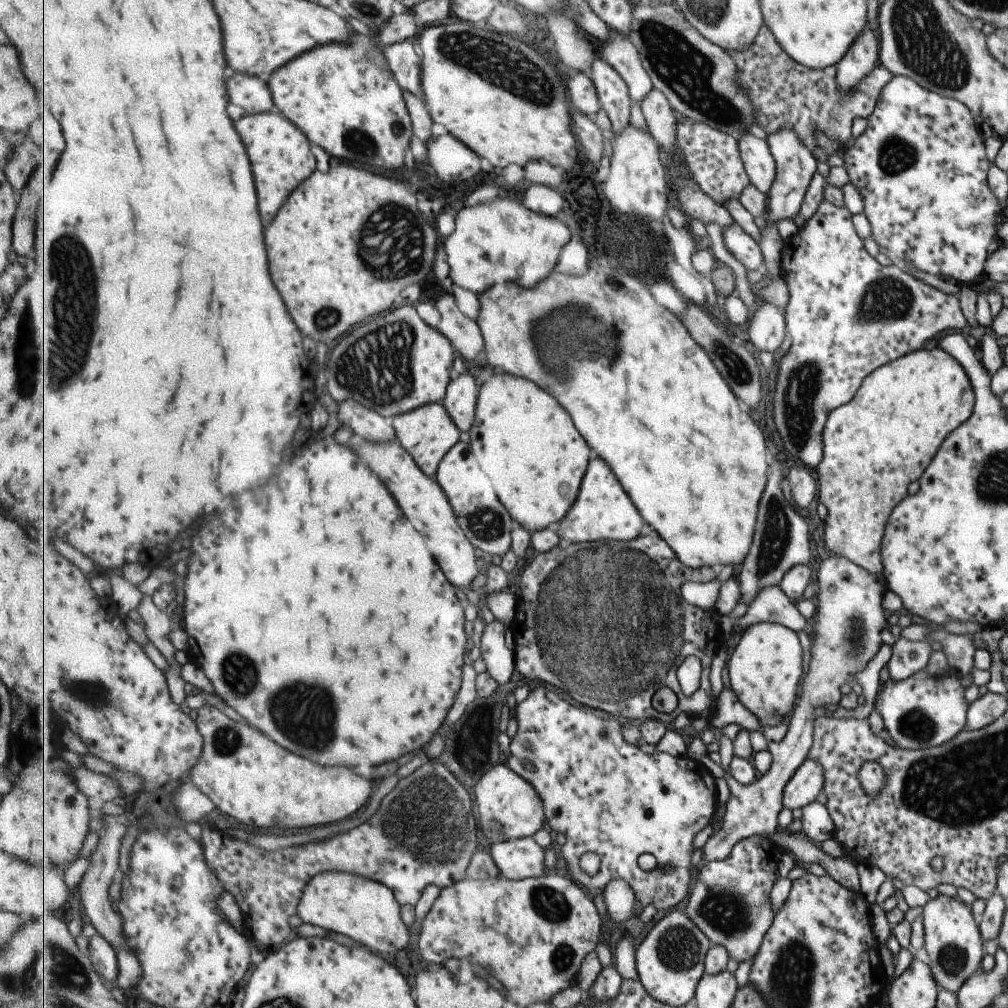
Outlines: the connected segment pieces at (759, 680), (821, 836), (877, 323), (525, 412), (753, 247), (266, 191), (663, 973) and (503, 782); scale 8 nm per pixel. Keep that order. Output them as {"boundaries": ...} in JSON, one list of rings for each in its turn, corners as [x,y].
{"boundaries":[[[[762,622],[748,627],[729,658],[729,680],[734,693],[751,709],[751,714],[764,726],[779,726],[785,722],[785,716],[795,712],[797,695],[801,684],[801,640],[796,630],[781,623]]],[[[813,801],[801,809],[801,833],[809,840],[823,842],[827,838],[834,838],[834,826],[824,805]]],[[[823,199],[818,205],[815,213],[797,230],[797,232],[784,240],[782,258],[782,272],[788,284],[789,300],[786,305],[787,326],[792,344],[790,349],[784,354],[778,366],[777,384],[774,390],[773,420],[777,431],[780,434],[783,445],[795,458],[801,460],[801,464],[815,473],[815,469],[822,457],[822,438],[821,433],[824,427],[827,413],[838,406],[844,405],[852,400],[858,392],[863,380],[885,363],[891,362],[904,354],[918,351],[927,340],[935,340],[938,336],[947,332],[957,332],[967,323],[959,310],[959,303],[956,295],[946,295],[937,291],[933,287],[915,279],[911,275],[902,272],[892,263],[889,266],[881,266],[873,257],[871,257],[863,247],[863,240],[857,236],[851,223],[851,215],[845,207],[835,206],[833,203]]],[[[507,371],[492,375],[482,384],[477,422],[469,433],[473,454],[515,523],[534,533],[564,520],[580,496],[591,446],[547,390]]],[[[737,223],[722,229],[725,248],[748,270],[765,270],[764,254],[755,238]]],[[[275,110],[256,115],[247,114],[235,122],[237,130],[249,146],[249,158],[253,158],[253,172],[257,178],[257,194],[261,198],[261,216],[265,224],[271,224],[285,204],[285,198],[303,184],[317,170],[317,157],[313,154],[312,143],[294,122]]],[[[677,909],[665,915],[640,942],[636,952],[638,973],[654,999],[672,1007],[688,1005],[696,998],[696,988],[706,973],[706,956],[713,943],[685,912]]],[[[499,764],[484,774],[474,788],[474,797],[477,798],[483,835],[493,844],[535,836],[541,828],[547,828],[544,800],[538,790],[509,764]]]]}

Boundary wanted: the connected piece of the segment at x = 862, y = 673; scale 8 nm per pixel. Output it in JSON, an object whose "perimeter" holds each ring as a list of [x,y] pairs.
{"perimeter":[[[881,643],[877,654],[873,656],[871,662],[867,662],[867,666],[863,670],[859,670],[854,680],[861,686],[861,694],[864,696],[864,703],[856,706],[854,709],[844,709],[840,705],[831,705],[826,707],[826,714],[833,719],[866,719],[874,707],[875,697],[878,691],[879,670],[891,656],[891,649],[888,645]]]}

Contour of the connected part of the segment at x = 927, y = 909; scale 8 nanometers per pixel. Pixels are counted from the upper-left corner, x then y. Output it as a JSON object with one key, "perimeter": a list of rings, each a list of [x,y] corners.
{"perimeter":[[[940,893],[922,906],[921,914],[924,948],[929,956],[928,967],[932,977],[937,988],[943,987],[956,994],[963,981],[980,968],[982,938],[977,922],[972,917],[970,907],[956,897]]]}

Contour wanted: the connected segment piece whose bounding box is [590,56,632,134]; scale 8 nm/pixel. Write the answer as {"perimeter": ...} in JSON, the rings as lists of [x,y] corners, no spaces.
{"perimeter":[[[601,56],[595,57],[590,77],[596,86],[600,103],[612,120],[611,133],[620,133],[631,120],[630,90],[624,78]]]}

